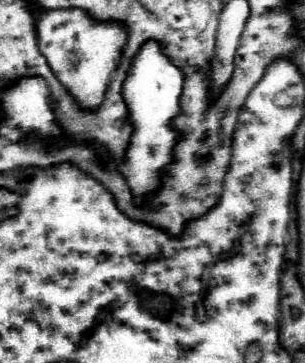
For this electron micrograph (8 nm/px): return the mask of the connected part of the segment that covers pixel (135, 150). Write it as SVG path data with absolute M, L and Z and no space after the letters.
M147 41L125 79L123 85L123 99L129 107L129 119L131 125L139 131L133 133L133 141L129 145L125 161L119 165L123 171L133 195L135 203L141 203L141 199L155 191L159 187L159 175L161 169L171 161L173 155L173 145L177 141L177 133L171 129L171 119L179 115L179 95L181 95L181 85L183 85L183 73L167 61L167 57L161 53L157 41Z

